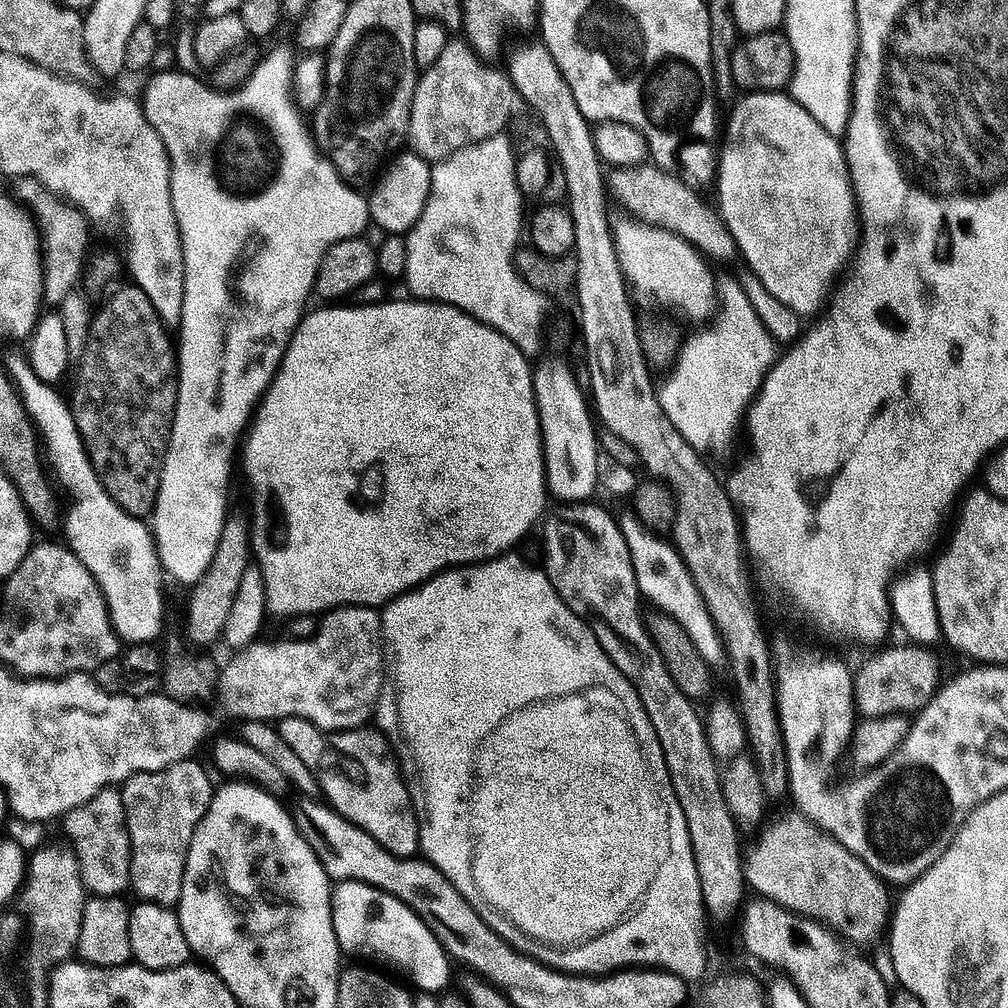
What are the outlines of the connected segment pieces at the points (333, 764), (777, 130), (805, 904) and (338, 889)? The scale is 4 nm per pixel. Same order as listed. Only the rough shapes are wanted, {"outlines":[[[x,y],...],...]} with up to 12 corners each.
{"outlines":[[[279,721],[332,811],[413,859],[420,820],[372,726]],[[743,95],[718,210],[768,293],[815,317],[860,241],[843,143]],[[802,814],[759,833],[747,887],[874,947],[889,885]],[[337,883],[345,957],[385,960],[424,992],[452,980],[449,953],[398,898]]]}

